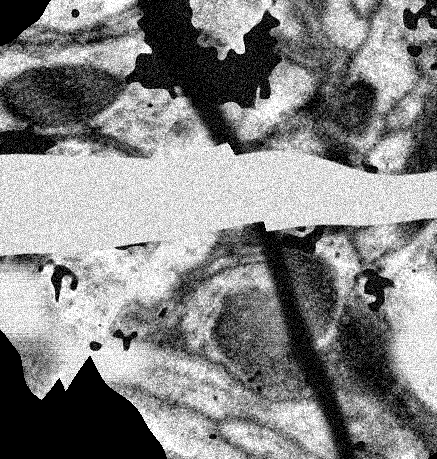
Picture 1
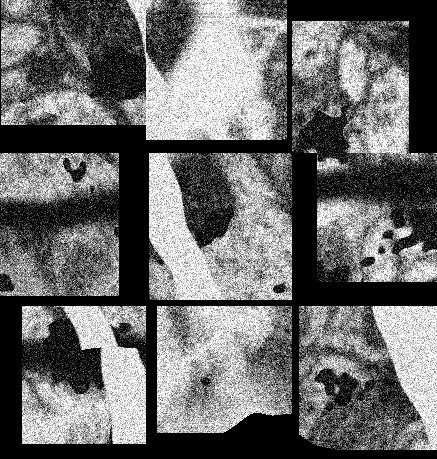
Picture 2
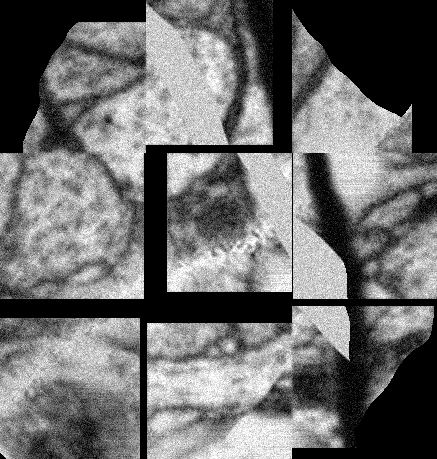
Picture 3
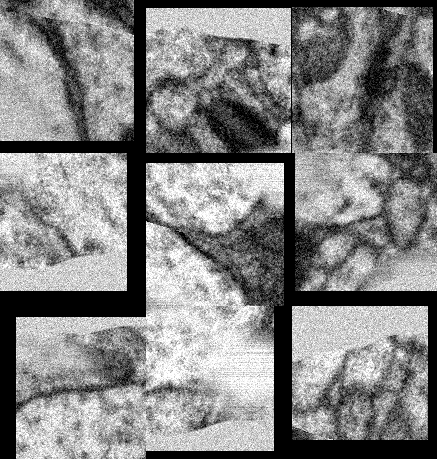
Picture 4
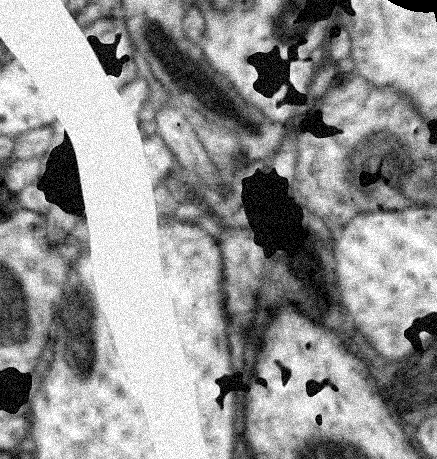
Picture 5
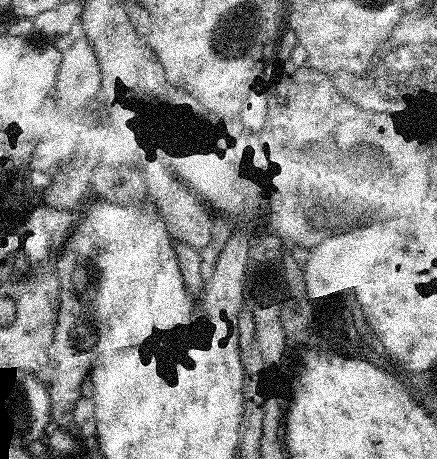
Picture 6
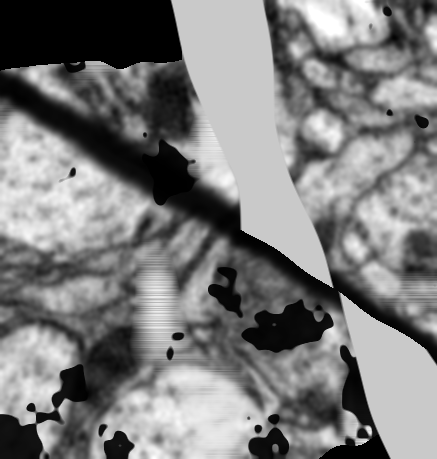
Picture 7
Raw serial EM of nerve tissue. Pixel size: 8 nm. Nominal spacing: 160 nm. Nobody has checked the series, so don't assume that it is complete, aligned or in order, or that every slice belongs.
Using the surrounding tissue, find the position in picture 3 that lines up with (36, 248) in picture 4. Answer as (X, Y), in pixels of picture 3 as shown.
(31, 220)

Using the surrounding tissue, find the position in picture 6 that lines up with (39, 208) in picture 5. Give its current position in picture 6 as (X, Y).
(52, 205)

